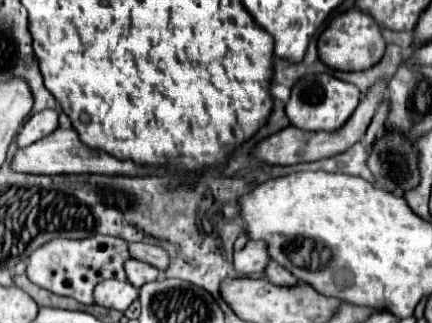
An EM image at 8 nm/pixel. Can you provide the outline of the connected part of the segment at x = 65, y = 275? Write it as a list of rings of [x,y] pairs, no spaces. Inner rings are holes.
[[[94,235],[86,237],[80,241],[74,239],[52,239],[38,247],[30,257],[28,257],[28,269],[26,275],[28,279],[42,287],[52,291],[54,295],[64,295],[64,297],[74,297],[76,301],[84,305],[92,305],[92,291],[94,287],[104,281],[104,279],[118,279],[124,281],[124,261],[128,259],[128,243],[118,237],[108,237],[108,235]]]

